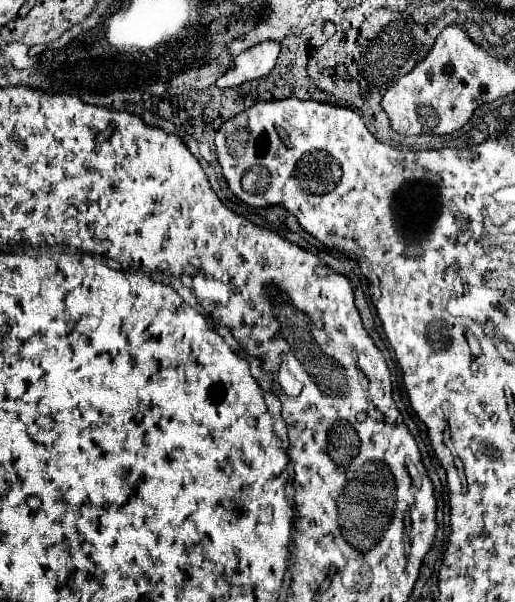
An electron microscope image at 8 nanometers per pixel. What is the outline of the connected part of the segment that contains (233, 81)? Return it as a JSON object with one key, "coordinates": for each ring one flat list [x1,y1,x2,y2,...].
{"coordinates":[[262,42,254,48,244,50,232,62,224,76,218,78,218,88,234,88,250,80,264,78,272,72,276,58,280,54,280,42]]}

